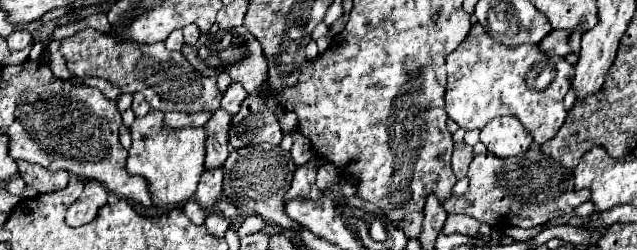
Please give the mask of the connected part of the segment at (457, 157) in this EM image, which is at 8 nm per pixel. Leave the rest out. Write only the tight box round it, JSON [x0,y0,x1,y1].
[453,143,473,179]

